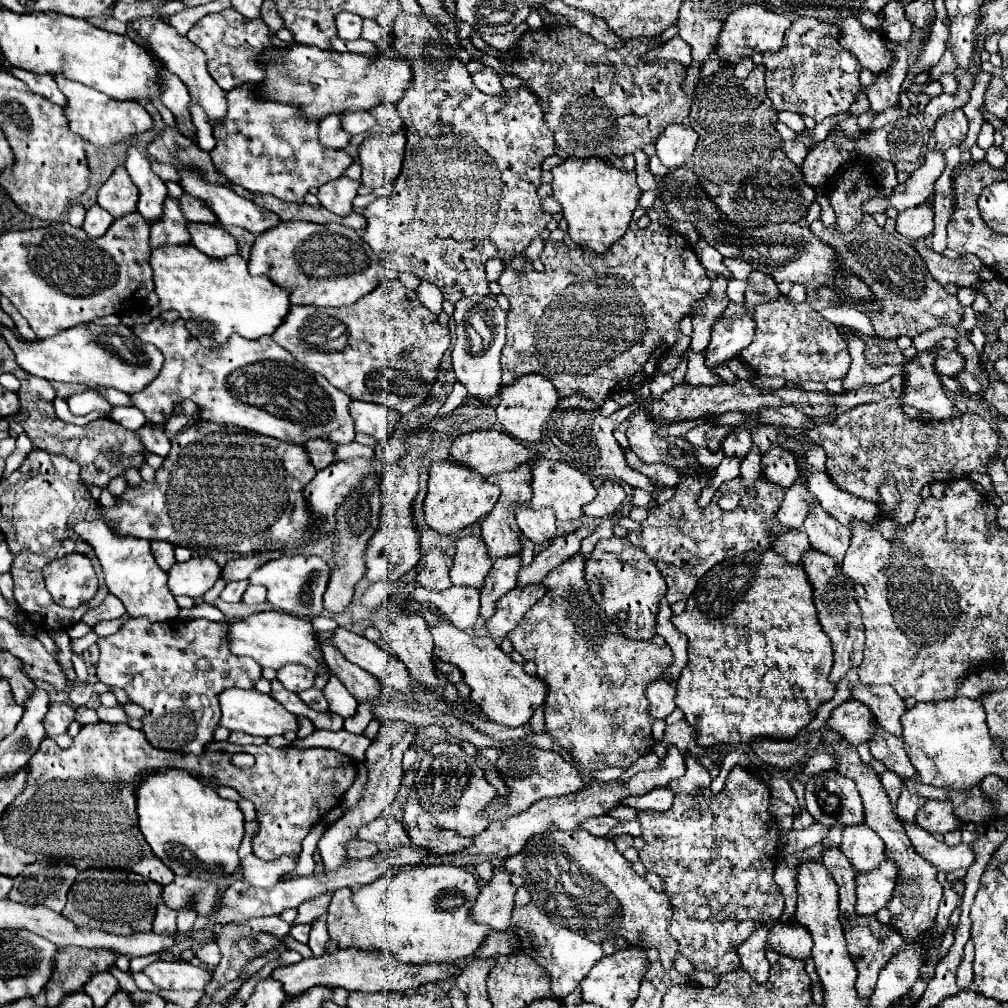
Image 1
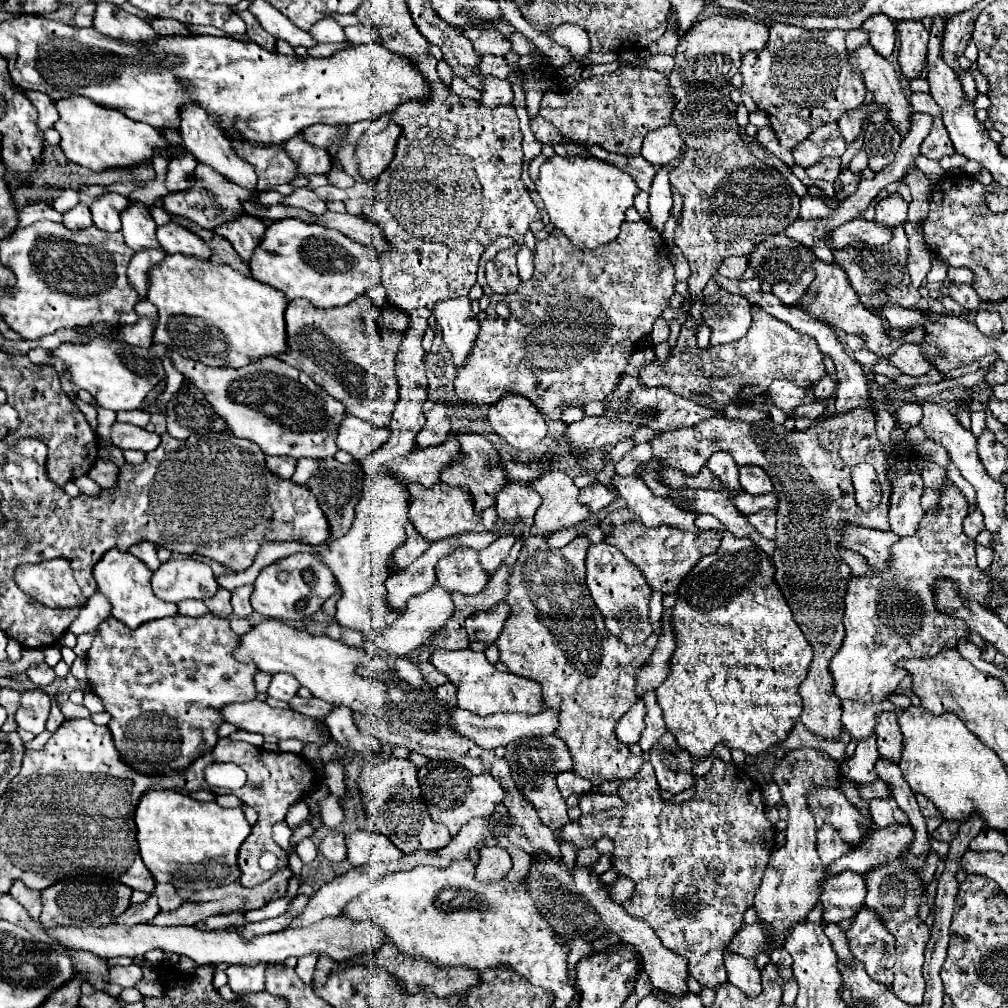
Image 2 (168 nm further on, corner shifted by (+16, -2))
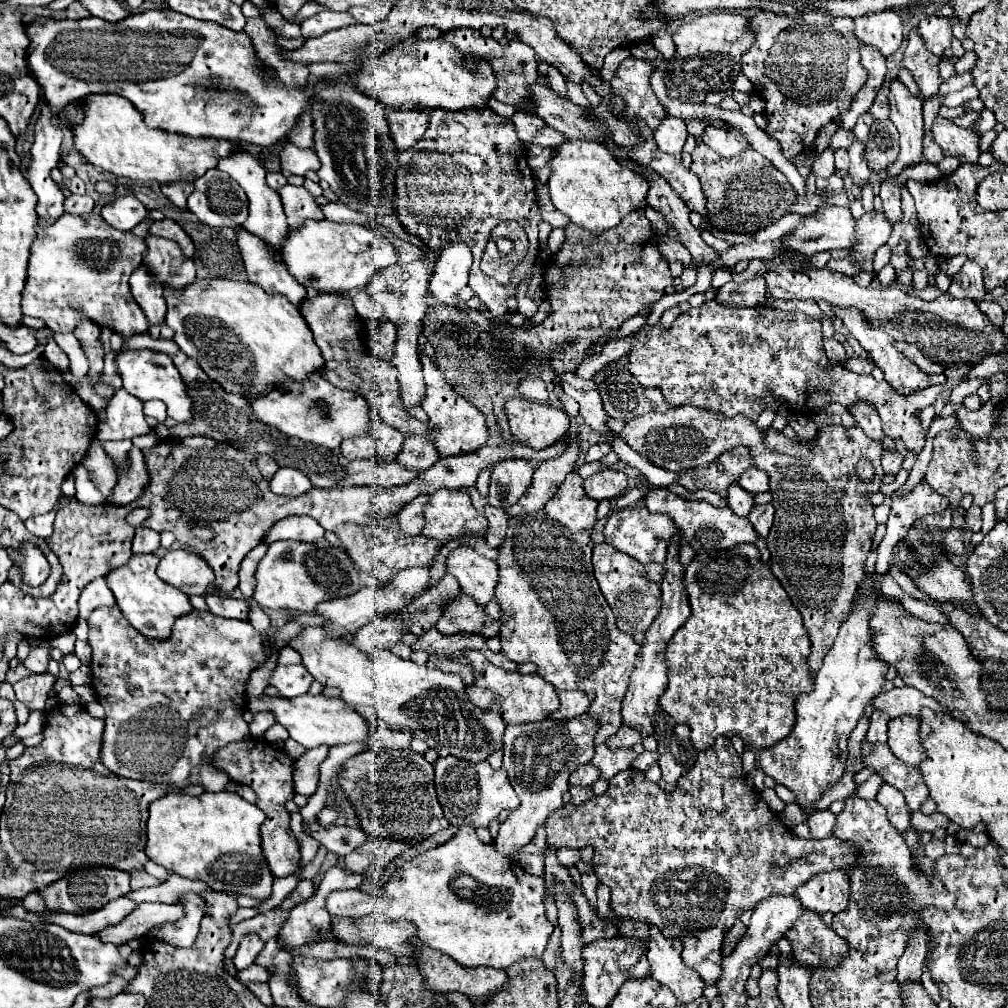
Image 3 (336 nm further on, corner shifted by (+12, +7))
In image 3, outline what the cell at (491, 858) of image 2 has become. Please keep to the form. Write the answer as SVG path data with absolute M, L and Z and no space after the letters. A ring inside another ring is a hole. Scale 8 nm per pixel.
M580 715L576 719L548 719L542 723L526 723L506 727L504 733L504 763L508 779L520 797L518 809L500 825L500 833L494 847L502 855L514 855L520 847L528 845L536 835L536 829L544 825L548 815L562 807L562 797L568 791L570 773L594 757L594 735L600 729L600 721L594 715Z

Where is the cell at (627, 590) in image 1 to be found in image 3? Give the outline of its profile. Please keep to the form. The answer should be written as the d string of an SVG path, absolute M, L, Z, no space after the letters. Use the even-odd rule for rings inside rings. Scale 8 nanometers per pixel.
M608 543L594 545L592 563L594 563L594 577L602 589L608 605L612 607L612 611L616 615L616 627L628 635L648 631L648 627L652 625L652 621L656 619L656 615L660 611L662 593L660 593L658 583L648 579L644 565L636 563L636 559L632 559L630 555L624 555L620 551L612 549Z

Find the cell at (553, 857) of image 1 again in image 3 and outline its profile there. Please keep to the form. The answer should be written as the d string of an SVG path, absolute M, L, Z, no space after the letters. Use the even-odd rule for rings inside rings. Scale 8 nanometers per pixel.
M650 927L646 945L652 979L656 979L660 985L666 985L680 1003L690 1003L702 995L706 981L694 969L684 965L680 957L680 939L664 937L656 927Z

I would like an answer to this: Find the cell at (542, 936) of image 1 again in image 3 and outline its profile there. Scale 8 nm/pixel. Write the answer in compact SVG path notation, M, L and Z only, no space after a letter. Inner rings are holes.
M464 825L458 829L458 833L454 835L454 839L450 839L448 843L444 845L438 845L436 849L432 851L426 851L426 857L424 853L422 855L416 855L408 861L404 861L396 873L388 879L388 883L384 883L384 887L380 889L380 913L390 917L390 919L406 919L410 923L416 925L418 929L418 939L424 941L426 945L430 945L432 949L438 949L442 953L446 953L448 957L452 957L456 963L460 963L462 967L480 967L480 965L486 965L486 967L496 967L496 969L506 969L510 967L514 961L522 959L522 957L536 957L540 959L544 949L546 949L546 943L554 931L554 925L548 921L546 917L546 909L544 909L544 903L542 903L542 895L544 895L544 879L542 877L536 877L536 875L530 875L526 873L512 857L504 857L500 855L492 843L482 843L478 837L476 837L476 829L470 827L470 825Z

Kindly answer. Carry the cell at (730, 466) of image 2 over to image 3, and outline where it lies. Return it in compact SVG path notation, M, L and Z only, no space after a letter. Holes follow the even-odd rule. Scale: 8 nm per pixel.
M732 485L732 487L728 489L728 507L730 507L736 515L746 517L746 515L752 511L752 507L754 507L754 497L748 495L746 491L738 489L738 485Z

